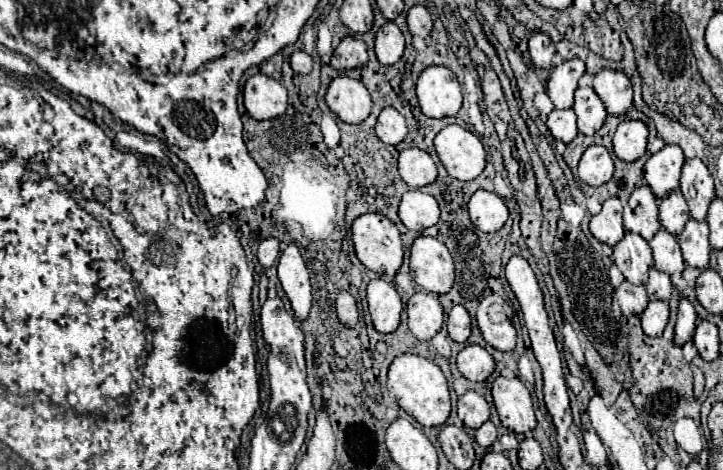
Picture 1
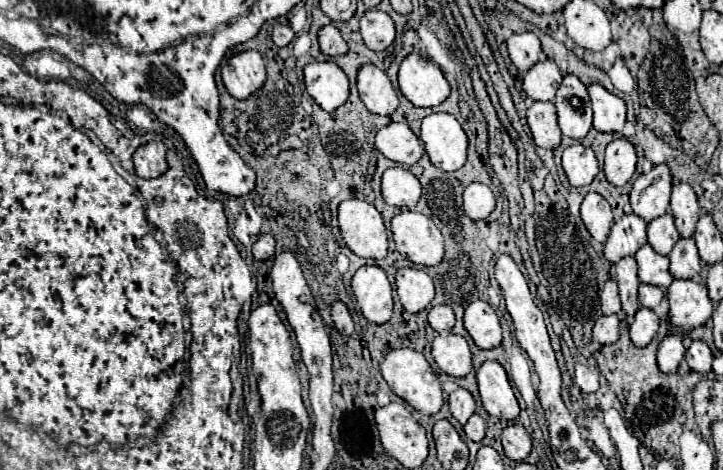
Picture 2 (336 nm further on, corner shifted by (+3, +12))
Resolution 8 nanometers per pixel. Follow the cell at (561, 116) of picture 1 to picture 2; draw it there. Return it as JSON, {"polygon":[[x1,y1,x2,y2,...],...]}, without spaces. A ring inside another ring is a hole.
{"polygon":[[533,102,527,110,527,124,533,132,533,140,537,146,547,150,559,146,561,132,553,102]]}

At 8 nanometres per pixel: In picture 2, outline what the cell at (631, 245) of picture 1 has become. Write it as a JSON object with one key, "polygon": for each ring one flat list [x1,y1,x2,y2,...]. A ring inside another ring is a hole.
{"polygon":[[625,256,623,260,619,260,615,264,615,268,617,268,617,284,619,284,619,296,621,296,623,310,627,316,633,316,639,310,637,262,633,256]]}

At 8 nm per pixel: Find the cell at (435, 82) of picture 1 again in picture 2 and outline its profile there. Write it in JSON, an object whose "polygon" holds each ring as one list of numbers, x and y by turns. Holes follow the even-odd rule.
{"polygon":[[409,54,401,62,399,88,413,106,421,108,439,106,451,92,441,68,419,54]]}

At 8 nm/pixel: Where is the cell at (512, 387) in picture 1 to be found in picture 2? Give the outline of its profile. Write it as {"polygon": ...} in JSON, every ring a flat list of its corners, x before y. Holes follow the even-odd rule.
{"polygon":[[483,362,477,372,483,408,499,420,515,420,521,412,505,368,499,362]]}

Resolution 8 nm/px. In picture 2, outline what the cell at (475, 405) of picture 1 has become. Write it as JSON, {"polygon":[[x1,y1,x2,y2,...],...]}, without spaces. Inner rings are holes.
{"polygon":[[457,388,455,392,449,394,449,408,453,418,457,418,461,424,465,424,471,414,475,412,475,398,471,396,469,390,465,388]]}

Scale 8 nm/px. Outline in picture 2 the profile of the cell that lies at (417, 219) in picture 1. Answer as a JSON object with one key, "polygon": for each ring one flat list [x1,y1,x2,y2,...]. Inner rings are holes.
{"polygon":[[397,166,383,172,383,198,387,204,397,206,401,210,413,208,421,196,421,184,415,174]]}

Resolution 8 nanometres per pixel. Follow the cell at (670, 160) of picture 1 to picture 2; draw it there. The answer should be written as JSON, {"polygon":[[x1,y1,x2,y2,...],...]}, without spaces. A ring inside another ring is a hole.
{"polygon":[[655,164,651,172,643,172,629,192,631,208,637,216,651,222,653,218,669,212,671,198,671,172,667,164]]}

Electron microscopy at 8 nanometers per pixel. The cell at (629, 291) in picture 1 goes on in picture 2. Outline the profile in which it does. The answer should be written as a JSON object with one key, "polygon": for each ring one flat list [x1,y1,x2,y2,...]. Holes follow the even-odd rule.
{"polygon":[[617,314,601,316,593,328,593,342,611,344,611,342,619,340,619,324,621,324,621,320]]}

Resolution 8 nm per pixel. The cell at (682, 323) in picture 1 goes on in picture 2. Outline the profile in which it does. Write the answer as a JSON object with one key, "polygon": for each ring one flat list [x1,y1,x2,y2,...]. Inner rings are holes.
{"polygon":[[669,332,657,350,657,364,663,372,675,372,681,358,685,356,683,336,679,332]]}

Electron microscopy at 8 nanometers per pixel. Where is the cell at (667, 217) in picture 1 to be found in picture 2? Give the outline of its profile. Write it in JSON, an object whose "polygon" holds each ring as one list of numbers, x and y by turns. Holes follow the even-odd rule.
{"polygon":[[663,214,649,222,647,226,647,242,653,246,659,254,669,254,675,246,675,242,681,238,675,228,675,218,671,214]]}

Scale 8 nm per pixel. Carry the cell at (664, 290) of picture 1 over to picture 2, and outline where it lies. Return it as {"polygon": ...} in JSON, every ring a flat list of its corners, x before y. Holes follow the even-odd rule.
{"polygon":[[641,284,639,286,639,302,641,302,641,306,647,306,647,308,653,310,653,308,659,306,661,298,663,298,661,288,655,288,651,284]]}

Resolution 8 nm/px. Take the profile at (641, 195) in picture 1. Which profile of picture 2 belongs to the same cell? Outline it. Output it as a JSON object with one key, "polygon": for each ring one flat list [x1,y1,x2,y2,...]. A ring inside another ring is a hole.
{"polygon":[[631,212,631,214,621,216,621,218,613,224,611,234,609,234,607,242,605,242,605,250,603,250,603,252,605,252,605,258,607,258,609,262,617,262,617,260,621,260,623,256,635,254,643,244,647,244,647,222,645,222,641,216,635,216,635,214]]}

